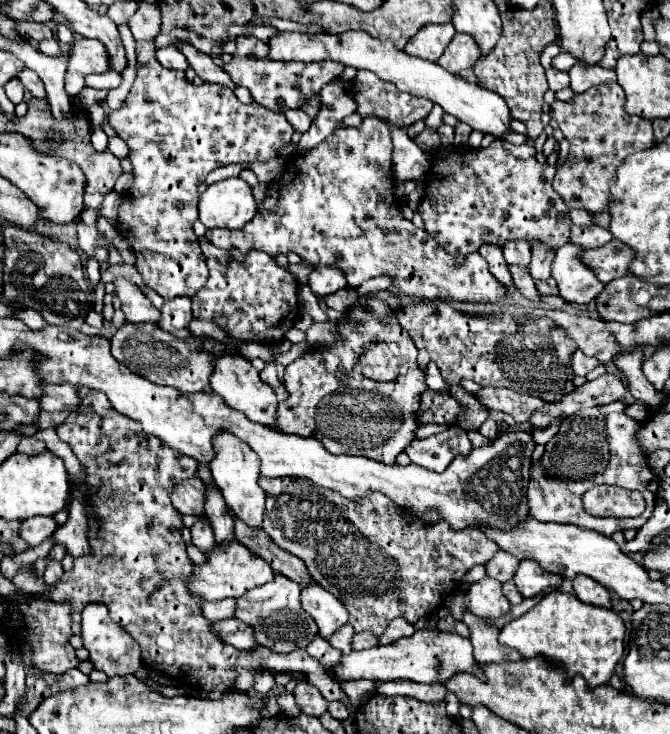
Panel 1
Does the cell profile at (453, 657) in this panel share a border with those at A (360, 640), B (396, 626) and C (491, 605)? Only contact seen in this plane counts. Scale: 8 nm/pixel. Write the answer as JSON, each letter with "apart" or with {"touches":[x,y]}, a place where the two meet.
{"A":{"touches":[366,648]},"B":{"touches":[397,639]},"C":"apart"}

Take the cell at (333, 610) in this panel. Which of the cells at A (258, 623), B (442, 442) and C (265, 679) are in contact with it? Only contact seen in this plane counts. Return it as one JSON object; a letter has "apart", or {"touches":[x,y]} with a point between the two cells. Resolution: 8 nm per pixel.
{"A":{"touches":[306,611]},"B":"apart","C":"apart"}

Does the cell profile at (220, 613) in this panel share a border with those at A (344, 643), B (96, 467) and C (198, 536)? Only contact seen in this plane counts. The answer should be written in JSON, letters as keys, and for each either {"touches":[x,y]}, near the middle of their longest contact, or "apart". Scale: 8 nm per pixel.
{"A":"apart","B":{"touches":[203,615]},"C":"apart"}

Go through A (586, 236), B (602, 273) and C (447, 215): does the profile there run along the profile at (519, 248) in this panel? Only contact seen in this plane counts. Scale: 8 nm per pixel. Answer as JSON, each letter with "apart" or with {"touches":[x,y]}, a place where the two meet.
{"A":"apart","B":"apart","C":{"touches":[516,239]}}

